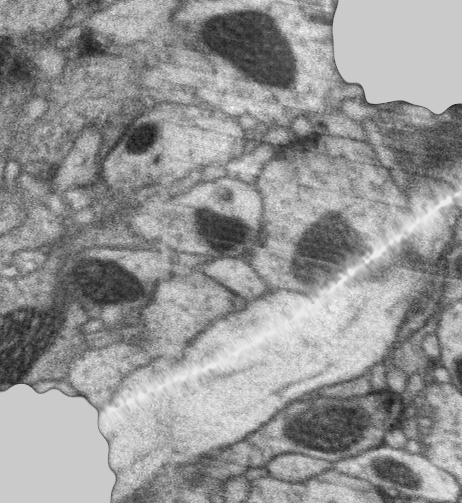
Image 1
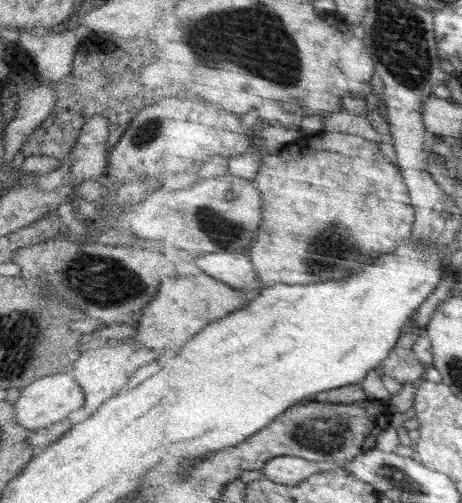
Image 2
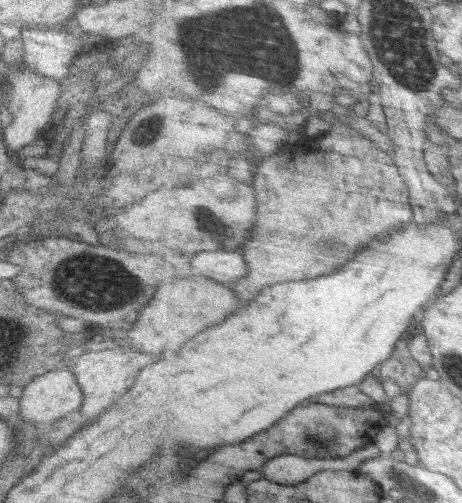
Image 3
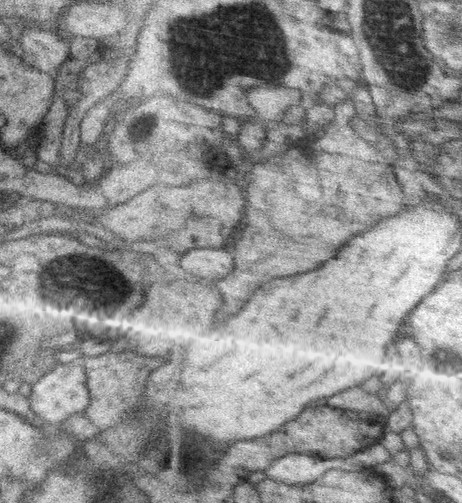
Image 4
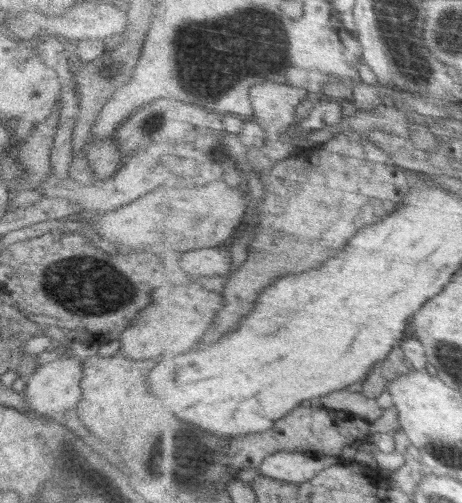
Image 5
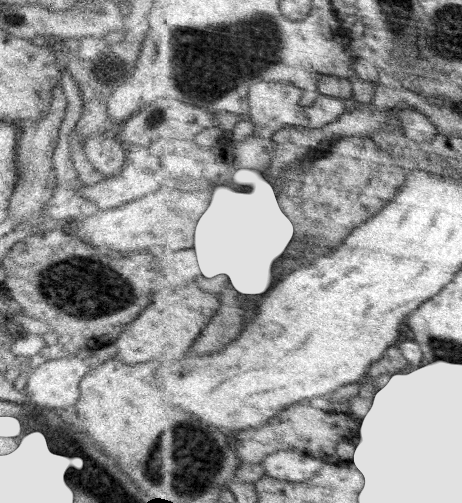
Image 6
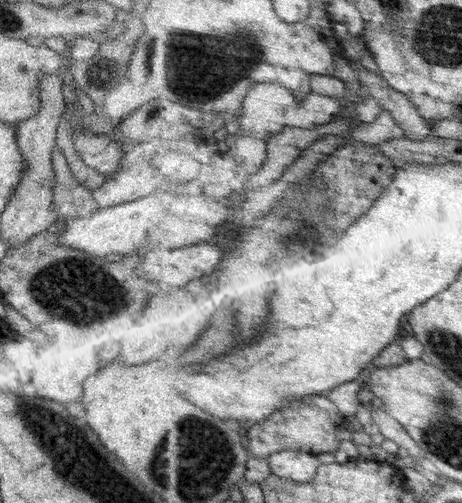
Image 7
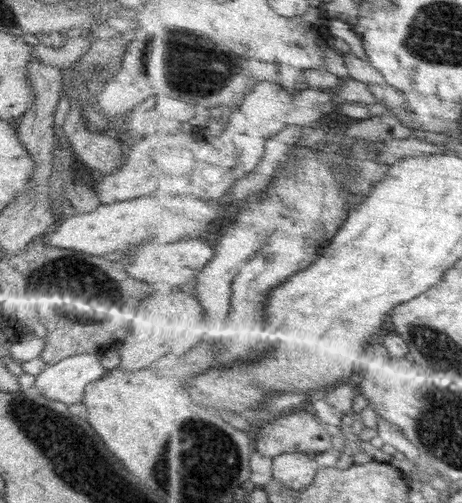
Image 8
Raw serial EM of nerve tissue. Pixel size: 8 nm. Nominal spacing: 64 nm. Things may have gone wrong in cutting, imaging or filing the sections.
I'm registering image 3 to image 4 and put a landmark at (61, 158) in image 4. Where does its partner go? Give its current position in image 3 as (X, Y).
(68, 159)

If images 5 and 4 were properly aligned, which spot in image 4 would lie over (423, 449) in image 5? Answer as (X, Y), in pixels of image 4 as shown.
(430, 450)

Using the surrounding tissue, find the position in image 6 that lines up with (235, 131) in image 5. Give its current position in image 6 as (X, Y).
(235, 131)

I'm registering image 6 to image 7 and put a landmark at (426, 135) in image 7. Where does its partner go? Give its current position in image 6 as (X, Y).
(431, 134)

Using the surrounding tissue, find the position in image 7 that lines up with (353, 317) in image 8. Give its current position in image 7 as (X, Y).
(365, 317)

